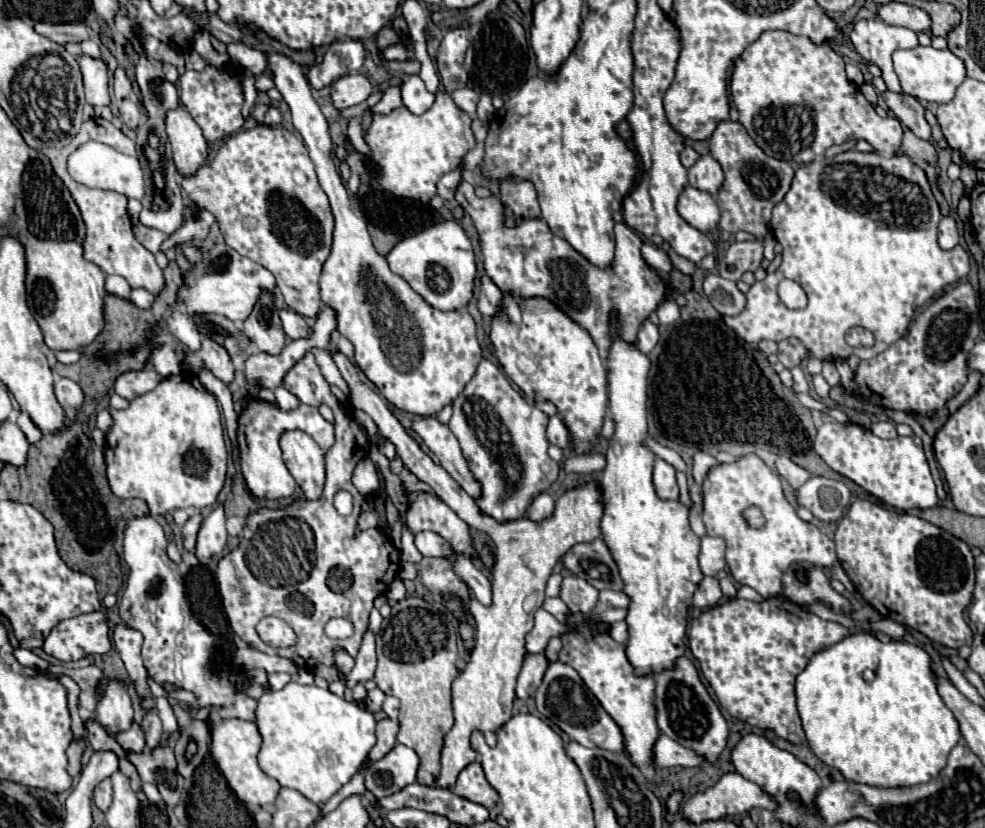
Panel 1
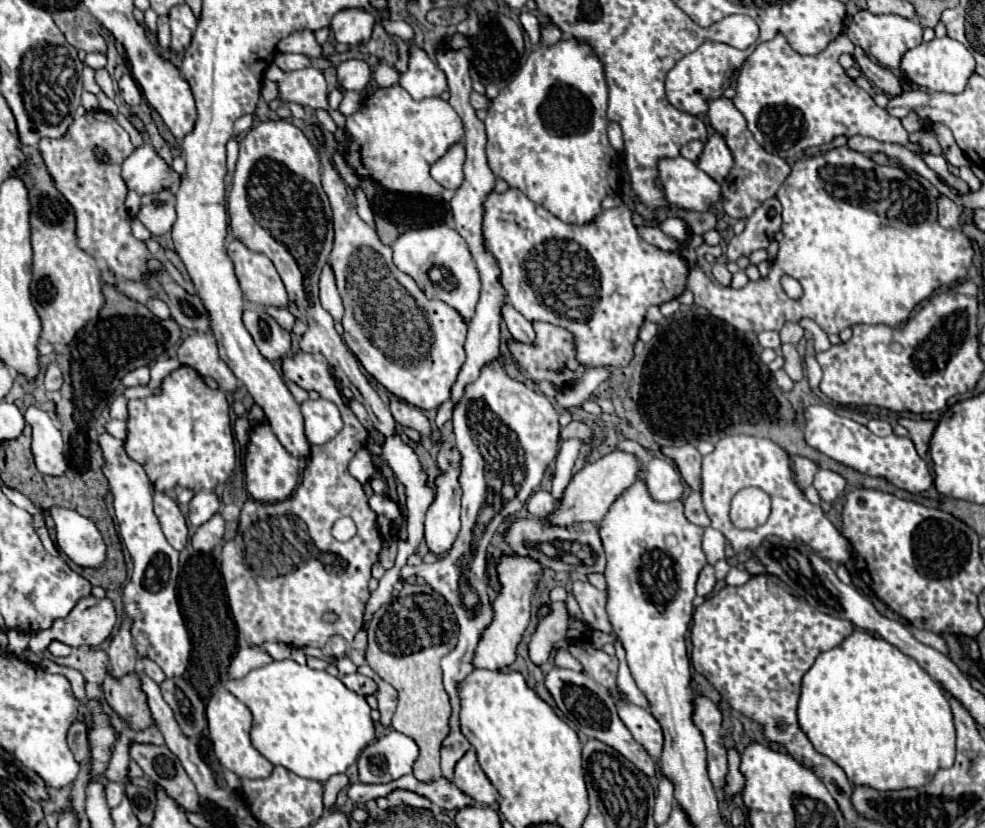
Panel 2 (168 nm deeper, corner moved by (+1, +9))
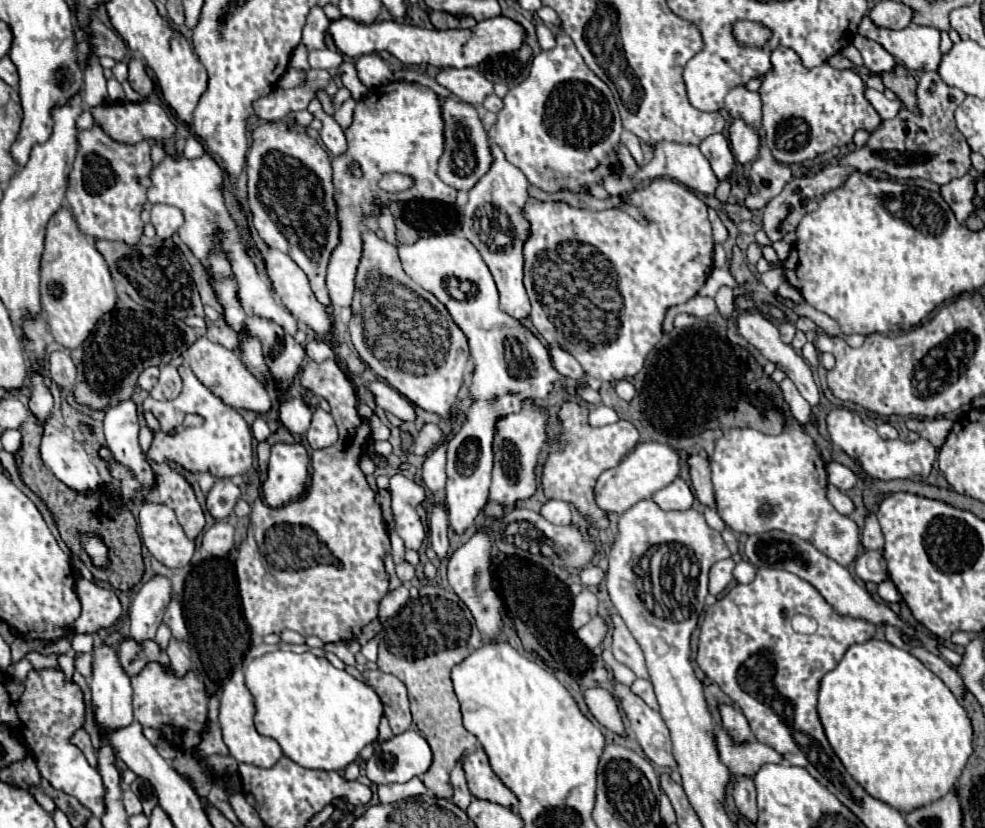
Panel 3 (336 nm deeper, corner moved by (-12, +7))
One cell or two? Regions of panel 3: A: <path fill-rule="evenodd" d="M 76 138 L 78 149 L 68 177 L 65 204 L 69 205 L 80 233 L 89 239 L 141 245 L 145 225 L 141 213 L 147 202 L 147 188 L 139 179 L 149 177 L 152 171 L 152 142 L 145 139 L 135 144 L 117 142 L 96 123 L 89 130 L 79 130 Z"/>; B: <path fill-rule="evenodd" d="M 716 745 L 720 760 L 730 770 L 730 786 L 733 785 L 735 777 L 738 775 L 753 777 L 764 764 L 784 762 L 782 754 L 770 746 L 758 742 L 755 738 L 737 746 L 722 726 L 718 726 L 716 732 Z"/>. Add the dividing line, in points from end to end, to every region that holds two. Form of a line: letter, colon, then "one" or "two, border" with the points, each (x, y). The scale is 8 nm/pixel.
A: one
B: one

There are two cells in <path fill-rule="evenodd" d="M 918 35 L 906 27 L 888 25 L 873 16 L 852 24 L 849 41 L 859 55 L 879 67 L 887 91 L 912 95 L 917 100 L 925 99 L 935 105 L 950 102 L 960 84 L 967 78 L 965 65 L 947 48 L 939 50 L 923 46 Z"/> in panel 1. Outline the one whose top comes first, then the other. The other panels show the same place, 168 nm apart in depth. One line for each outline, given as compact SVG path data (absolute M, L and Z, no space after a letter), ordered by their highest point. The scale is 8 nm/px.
M873 16L871 18L860 19L852 24L849 32L849 41L852 42L853 49L855 49L859 55L864 57L866 61L874 63L876 67L879 67L882 72L882 79L886 83L887 91L903 94L903 89L900 85L900 80L893 69L892 54L898 49L913 49L920 44L918 33L914 32L906 27L900 27L895 25L888 25L882 21L882 19Z
M919 44L913 49L898 49L891 58L903 94L912 95L917 100L925 99L935 105L950 102L960 84L967 78L963 61L947 48L939 50Z

